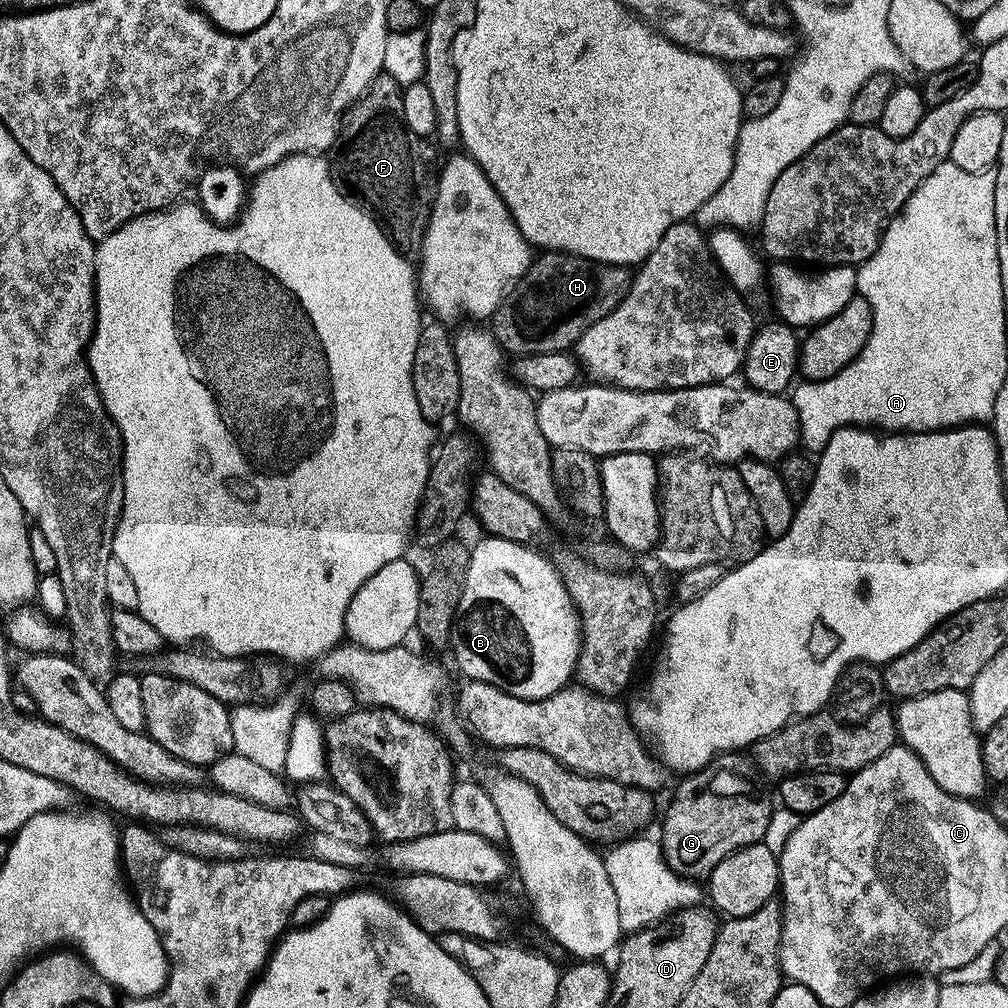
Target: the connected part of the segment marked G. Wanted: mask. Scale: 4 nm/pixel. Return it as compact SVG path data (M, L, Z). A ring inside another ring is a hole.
M736 752L713 756L708 765L681 780L668 804L664 829L658 834L664 860L677 875L706 878L731 852L765 839L772 824L772 800L749 757Z

